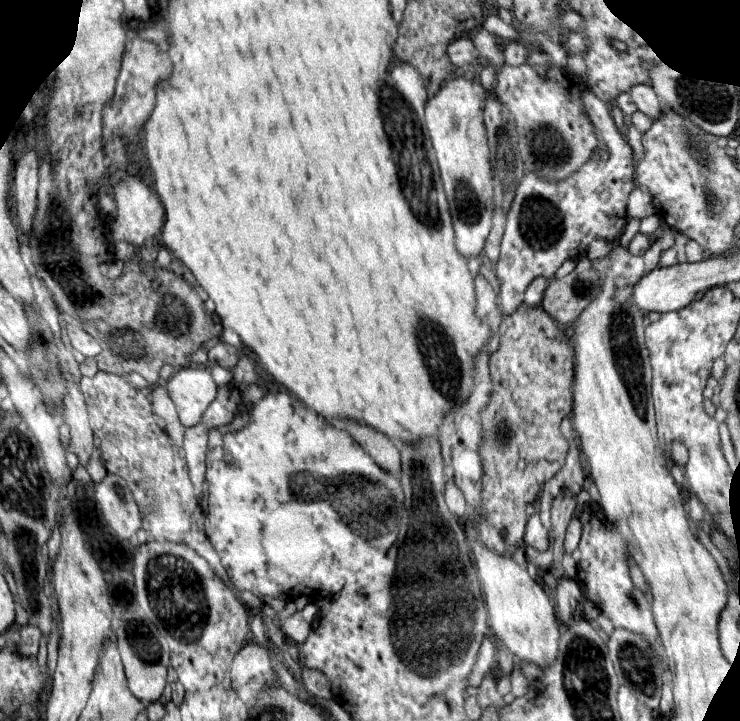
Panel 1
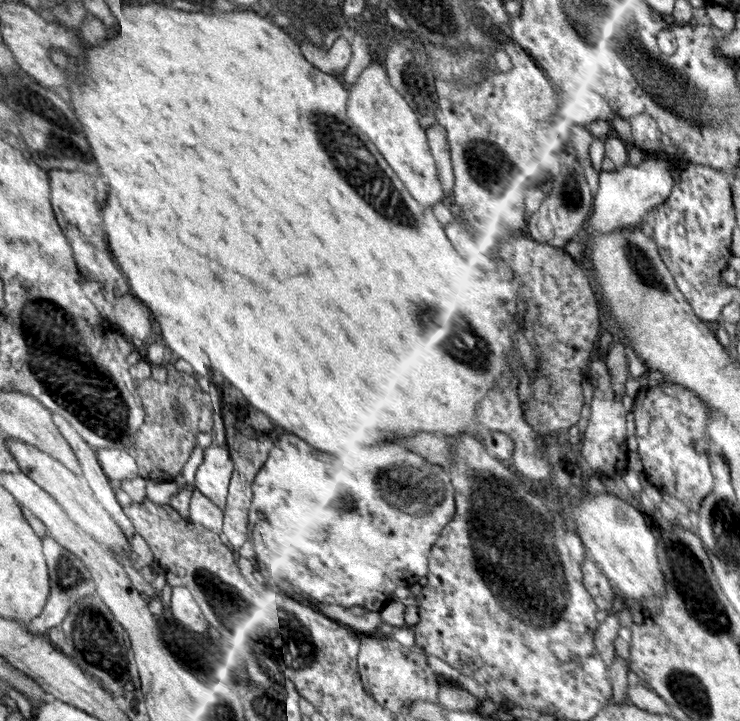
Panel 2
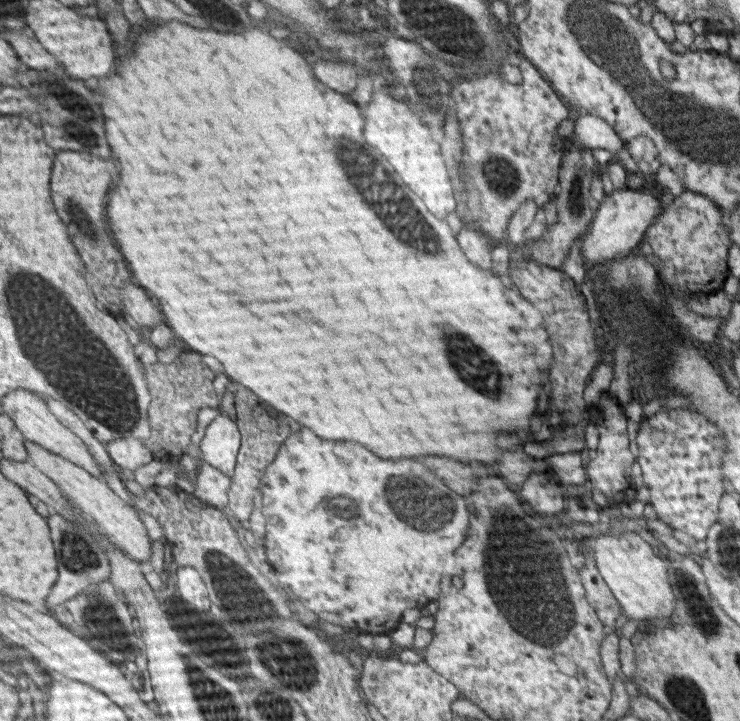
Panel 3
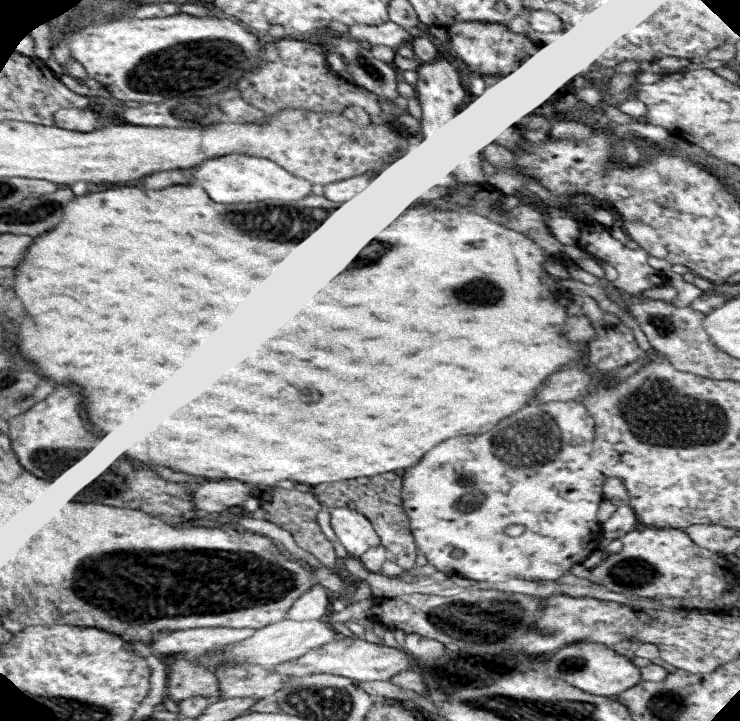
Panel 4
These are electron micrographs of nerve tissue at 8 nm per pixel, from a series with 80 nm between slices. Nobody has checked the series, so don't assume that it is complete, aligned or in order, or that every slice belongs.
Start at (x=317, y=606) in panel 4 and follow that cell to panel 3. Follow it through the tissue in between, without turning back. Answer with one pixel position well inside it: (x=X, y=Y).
(x=128, y=454)

